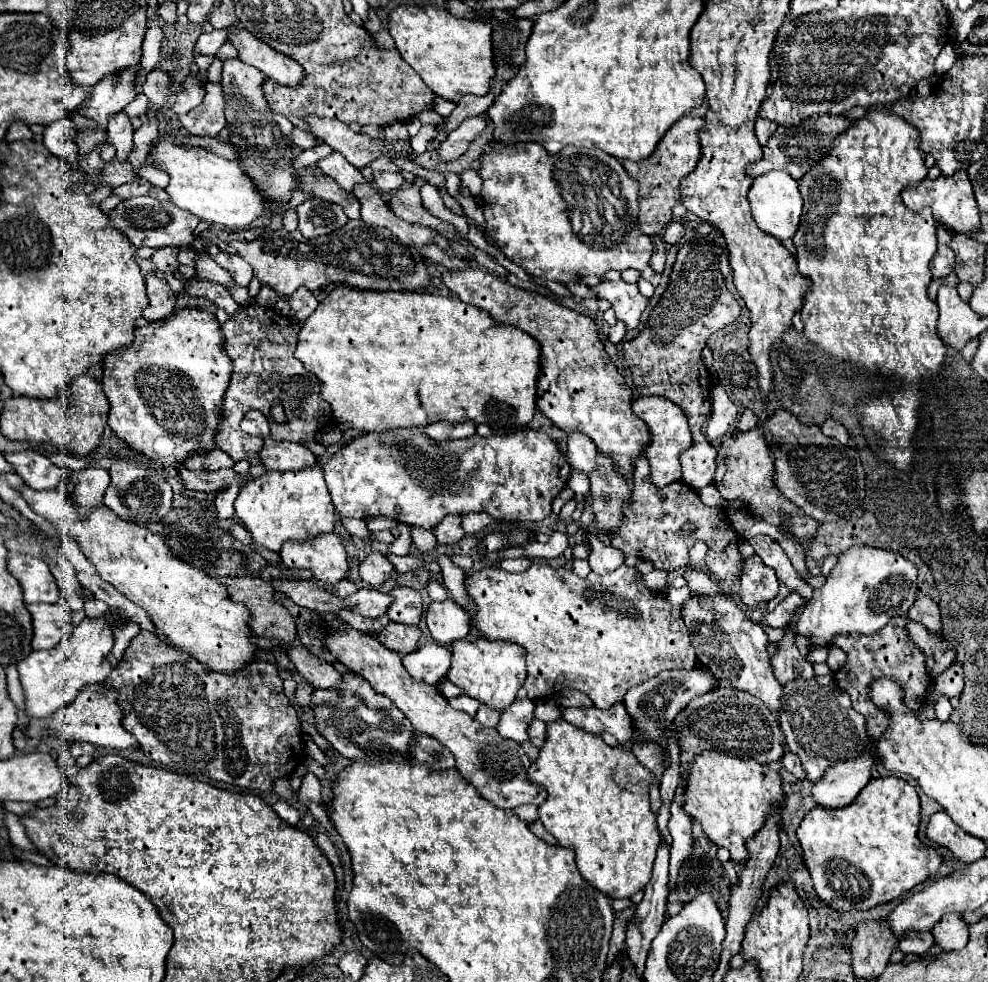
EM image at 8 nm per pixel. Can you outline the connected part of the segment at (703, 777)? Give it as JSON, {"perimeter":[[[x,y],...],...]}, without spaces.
{"perimeter":[[[705,751],[695,757],[685,777],[683,809],[687,815],[699,819],[705,835],[717,845],[731,853],[733,861],[745,861],[747,849],[745,841],[761,829],[767,813],[773,811],[773,803],[781,803],[781,777],[777,771],[761,765],[753,759],[739,759],[729,755],[719,755],[715,751]]]}

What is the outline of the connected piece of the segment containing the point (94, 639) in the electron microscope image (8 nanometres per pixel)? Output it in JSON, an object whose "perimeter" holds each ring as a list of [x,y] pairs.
{"perimeter":[[[107,613],[105,619],[83,619],[81,625],[75,627],[73,635],[67,637],[67,641],[61,641],[61,645],[49,651],[33,651],[31,657],[21,661],[17,669],[25,695],[27,719],[51,717],[61,705],[71,703],[79,695],[81,687],[105,681],[105,677],[111,673],[111,665],[107,665],[107,655],[113,647],[111,629],[115,623],[125,621],[117,621],[117,617],[111,613]]]}

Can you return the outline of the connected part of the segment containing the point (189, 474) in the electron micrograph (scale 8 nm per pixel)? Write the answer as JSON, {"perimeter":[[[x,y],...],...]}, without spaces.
{"perimeter":[[[183,465],[179,467],[179,481],[183,487],[191,489],[191,491],[217,491],[223,485],[231,485],[237,479],[237,475],[233,473],[233,469],[219,469],[213,473],[207,471],[189,471]]]}

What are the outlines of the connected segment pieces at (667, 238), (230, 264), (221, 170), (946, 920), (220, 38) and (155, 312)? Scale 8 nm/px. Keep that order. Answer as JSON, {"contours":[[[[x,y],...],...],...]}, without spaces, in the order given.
{"contours":[[[[673,221],[673,223],[665,229],[665,233],[663,233],[663,241],[669,243],[669,245],[679,243],[681,237],[683,237],[683,223],[675,223],[675,221]]],[[[221,251],[219,255],[215,255],[213,259],[215,259],[223,269],[227,269],[227,271],[231,273],[235,285],[239,285],[239,287],[249,287],[249,283],[251,283],[251,279],[253,279],[253,269],[249,267],[247,261],[243,261],[241,257],[233,257],[233,255],[229,255],[229,253],[223,253],[223,251]]],[[[165,137],[151,149],[153,167],[169,175],[169,185],[165,187],[171,201],[185,211],[191,211],[203,221],[223,225],[227,229],[243,229],[261,215],[269,215],[269,201],[255,189],[253,181],[239,169],[235,161],[223,159],[209,149],[193,147],[185,143],[175,143]]],[[[949,913],[933,925],[933,937],[935,945],[939,945],[943,951],[953,951],[953,949],[963,949],[967,945],[969,937],[969,925],[963,921],[961,913]]],[[[213,29],[211,33],[203,31],[199,35],[195,47],[193,47],[193,57],[197,57],[197,55],[215,55],[215,51],[227,41],[227,33],[225,31],[229,31],[229,29],[221,29],[221,31]]],[[[147,275],[145,285],[147,285],[149,305],[143,311],[143,317],[147,321],[159,321],[159,319],[169,317],[175,309],[175,293],[167,285],[167,281],[163,281],[155,275]]]]}

